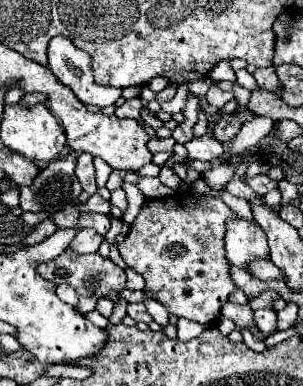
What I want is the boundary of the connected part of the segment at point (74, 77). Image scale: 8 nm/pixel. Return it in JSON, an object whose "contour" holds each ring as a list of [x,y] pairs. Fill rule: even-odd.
{"contour":[[[55,36],[49,40],[47,48],[49,70],[69,86],[83,104],[111,106],[121,96],[121,90],[109,86],[97,86],[91,74],[91,56],[77,48],[69,38]]]}

